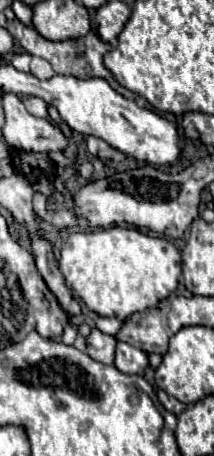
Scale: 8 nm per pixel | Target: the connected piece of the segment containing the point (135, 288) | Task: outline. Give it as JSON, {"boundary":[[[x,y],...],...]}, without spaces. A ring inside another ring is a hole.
{"boundary":[[[105,228],[97,232],[75,232],[69,236],[67,244],[61,250],[61,272],[65,282],[73,288],[73,292],[99,316],[115,316],[129,318],[133,312],[141,312],[149,306],[155,306],[163,298],[167,298],[179,284],[181,276],[181,254],[177,246],[167,238],[147,236],[137,228]]]}

